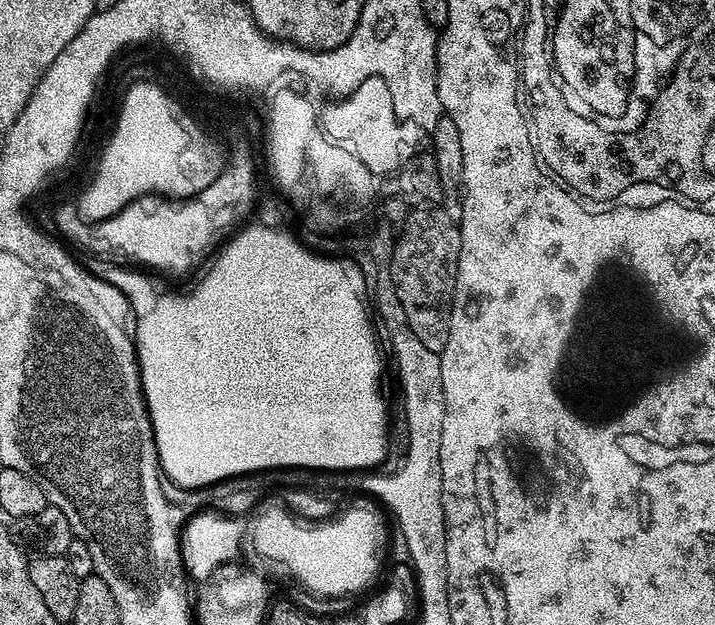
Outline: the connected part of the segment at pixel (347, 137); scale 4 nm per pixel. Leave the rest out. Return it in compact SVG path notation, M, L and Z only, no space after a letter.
M372 76L360 84L358 90L352 92L348 97L329 104L332 105L326 109L322 108L319 113L319 124L327 138L348 147L375 176L395 173L399 169L404 160L400 128L402 126L394 110L393 94L390 93L390 88L386 86L384 79Z

